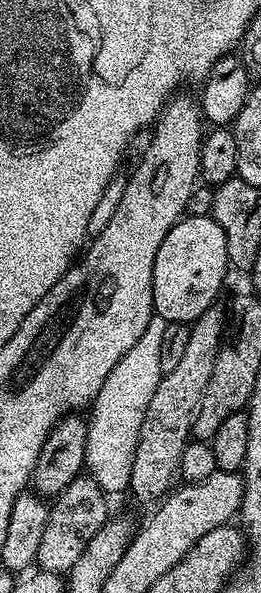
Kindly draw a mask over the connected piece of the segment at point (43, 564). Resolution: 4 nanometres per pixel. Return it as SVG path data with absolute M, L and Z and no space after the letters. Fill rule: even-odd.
M89 477L73 480L50 504L45 533L35 554L38 570L52 571L58 575L70 571L77 557L81 557L81 553L89 545L89 541L93 541L97 529L106 525L109 518L107 502L108 496L99 488L97 481Z

